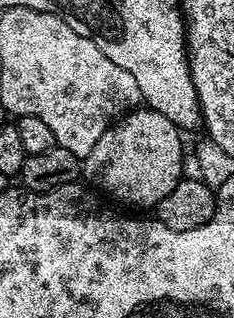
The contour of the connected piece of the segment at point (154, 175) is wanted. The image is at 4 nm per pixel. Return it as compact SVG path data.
M139 107L100 135L100 143L96 143L96 147L92 147L90 154L81 162L81 172L91 186L99 185L94 187L107 198L115 197L126 205L135 205L138 211L153 210L160 199L164 199L164 195L168 195L168 191L183 180L181 136L183 134L178 126L164 119L164 115L149 107Z

